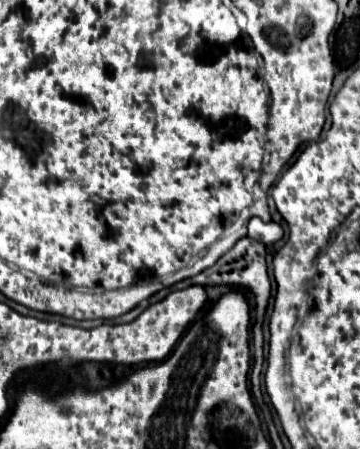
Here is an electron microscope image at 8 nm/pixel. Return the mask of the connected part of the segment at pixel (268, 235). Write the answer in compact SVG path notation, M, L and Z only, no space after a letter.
M252 217L250 223L248 223L248 235L254 237L256 241L262 241L262 243L270 245L270 243L276 243L276 241L282 239L284 229L282 229L280 223L274 223L274 221L264 223L262 219Z

